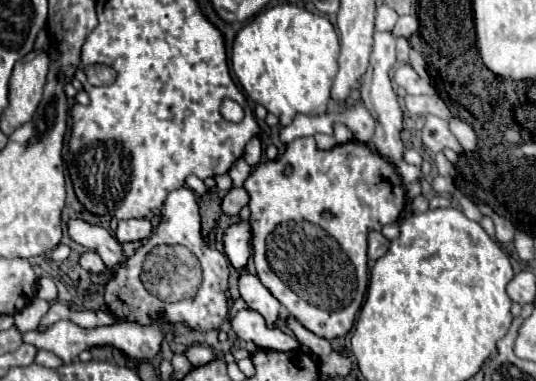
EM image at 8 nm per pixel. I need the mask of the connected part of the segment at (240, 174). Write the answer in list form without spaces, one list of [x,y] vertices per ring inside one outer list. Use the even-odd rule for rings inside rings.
[[[240,157],[228,172],[232,178],[234,188],[242,187],[250,173],[251,167],[247,164],[243,157]]]

